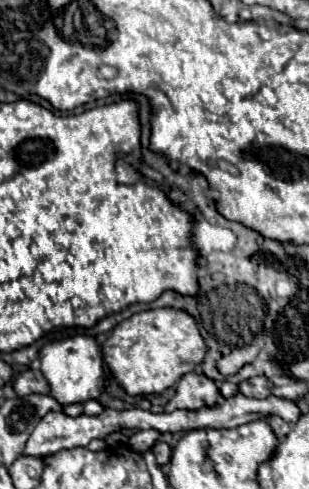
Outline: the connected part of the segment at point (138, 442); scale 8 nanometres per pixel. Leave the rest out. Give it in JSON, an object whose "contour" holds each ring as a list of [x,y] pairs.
{"contour":[[[137,431],[131,439],[129,439],[129,445],[137,451],[137,453],[145,453],[147,449],[153,447],[153,443],[157,441],[159,433],[157,431]]]}

